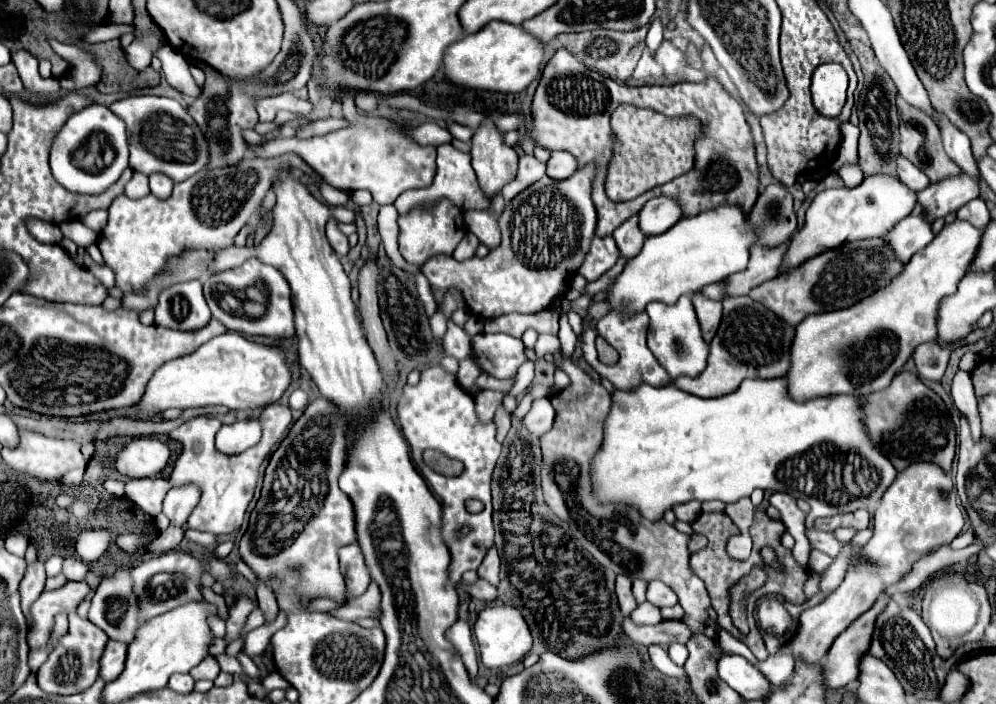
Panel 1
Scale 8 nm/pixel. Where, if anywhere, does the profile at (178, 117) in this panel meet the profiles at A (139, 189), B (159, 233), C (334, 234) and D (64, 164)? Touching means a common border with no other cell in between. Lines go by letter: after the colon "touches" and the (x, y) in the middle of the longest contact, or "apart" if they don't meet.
A: touches (141, 173)
B: touches (191, 175)
C: apart
D: touches (125, 131)

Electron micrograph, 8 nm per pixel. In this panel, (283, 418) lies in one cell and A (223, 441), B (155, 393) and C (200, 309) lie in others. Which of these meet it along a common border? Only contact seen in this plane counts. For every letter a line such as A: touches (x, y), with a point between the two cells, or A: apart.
A: touches (241, 452)
B: touches (268, 405)
C: apart

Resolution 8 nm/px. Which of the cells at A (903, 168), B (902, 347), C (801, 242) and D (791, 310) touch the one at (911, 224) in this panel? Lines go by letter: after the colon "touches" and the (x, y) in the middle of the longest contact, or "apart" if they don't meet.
A: apart
B: touches (920, 249)
C: touches (897, 223)
D: touches (894, 250)

